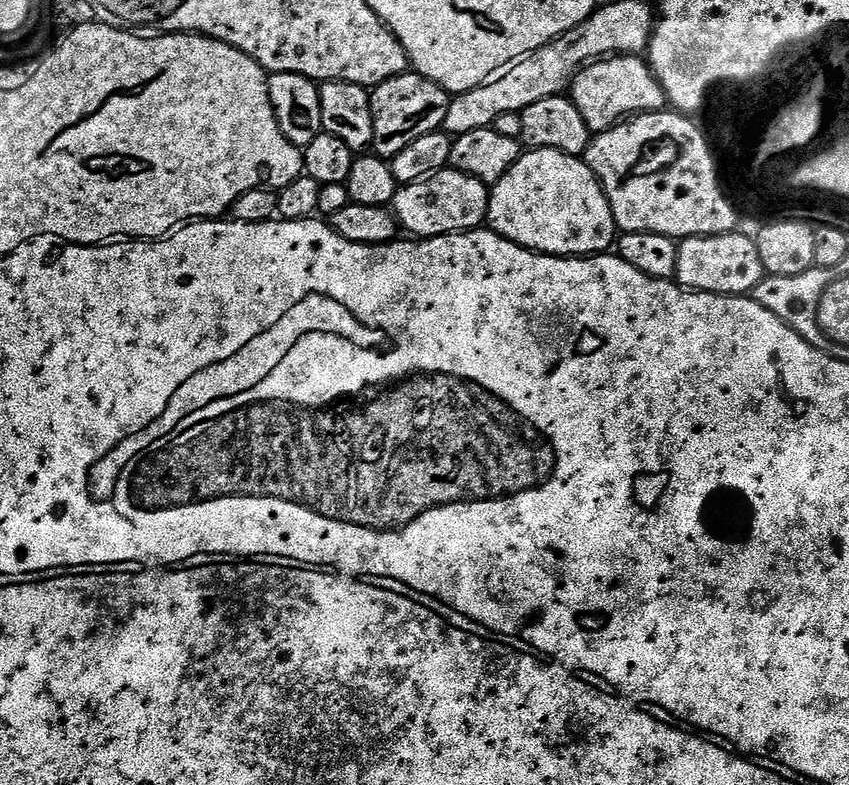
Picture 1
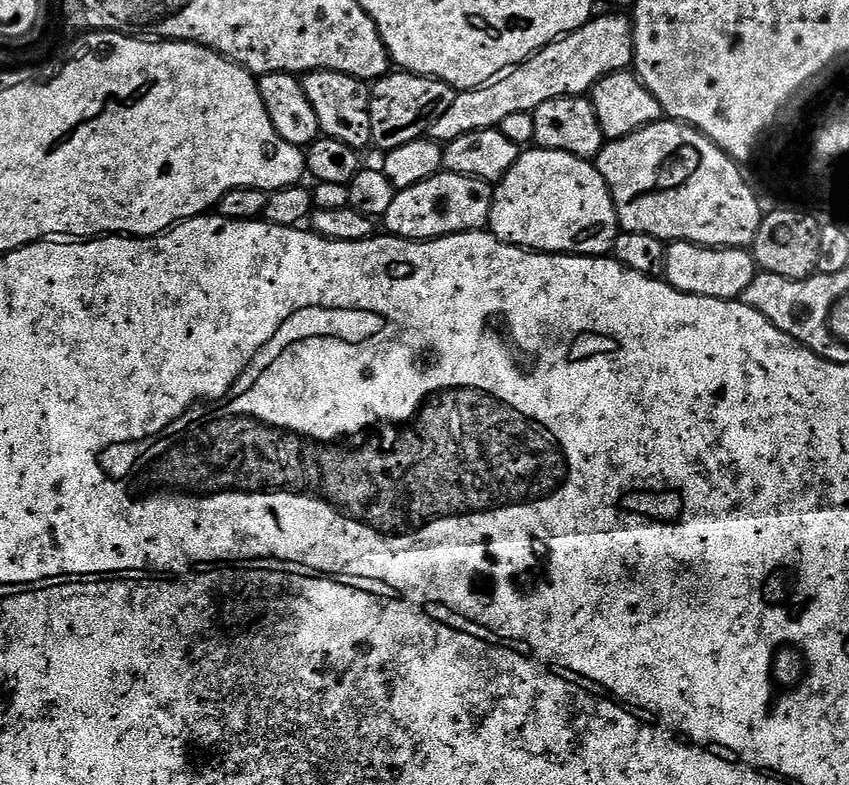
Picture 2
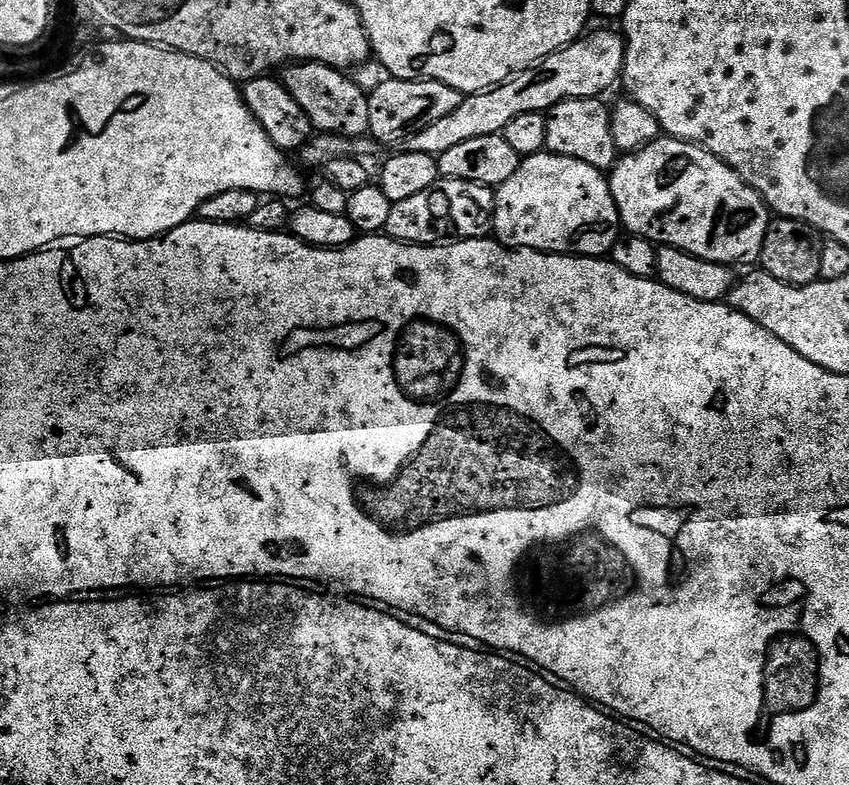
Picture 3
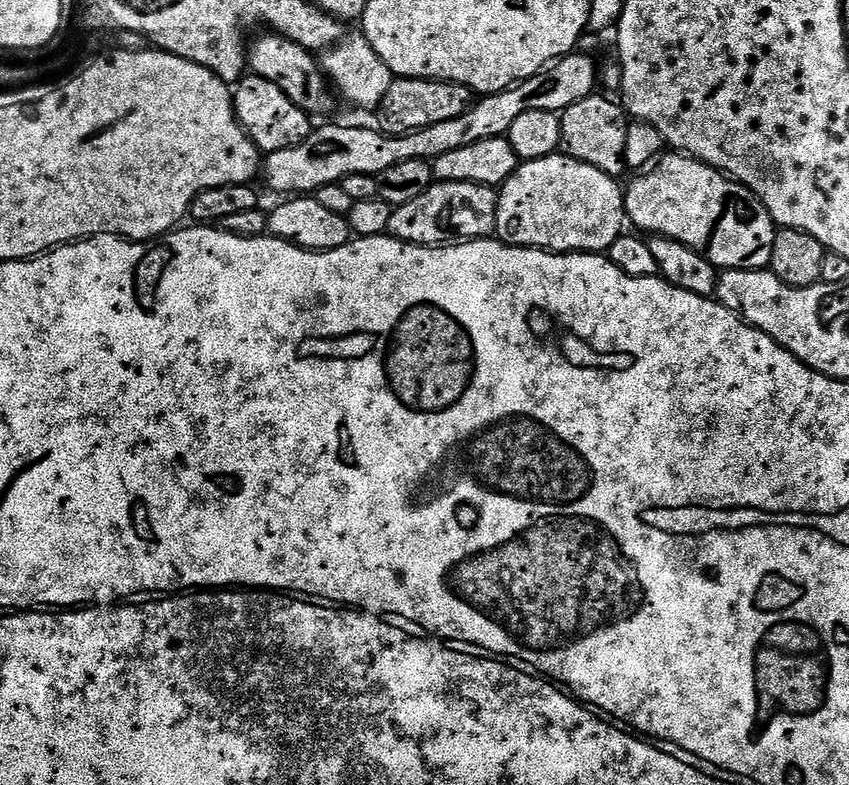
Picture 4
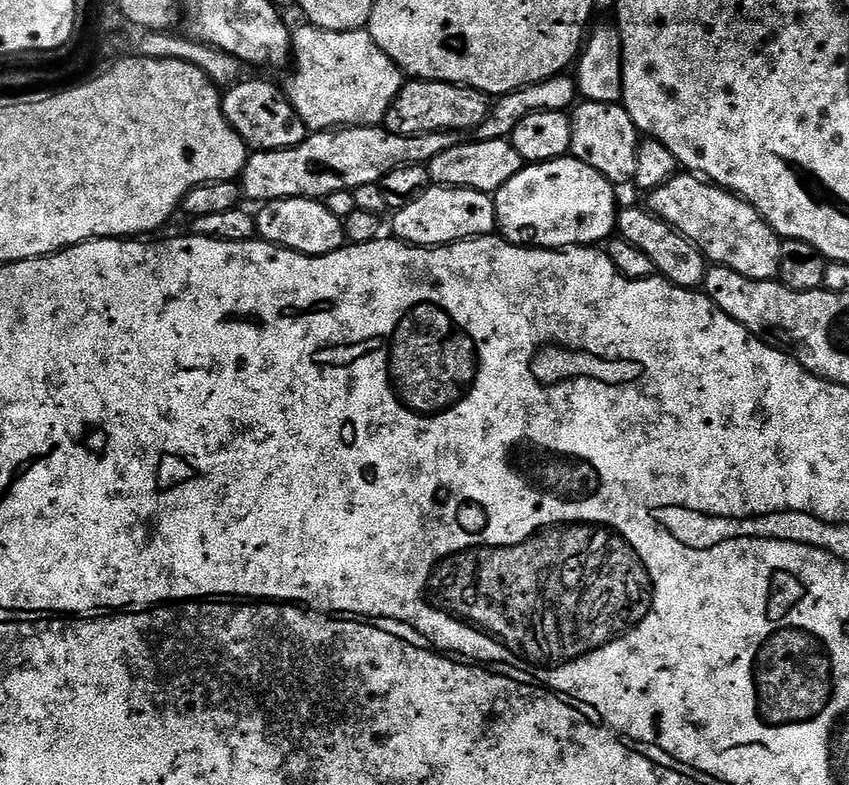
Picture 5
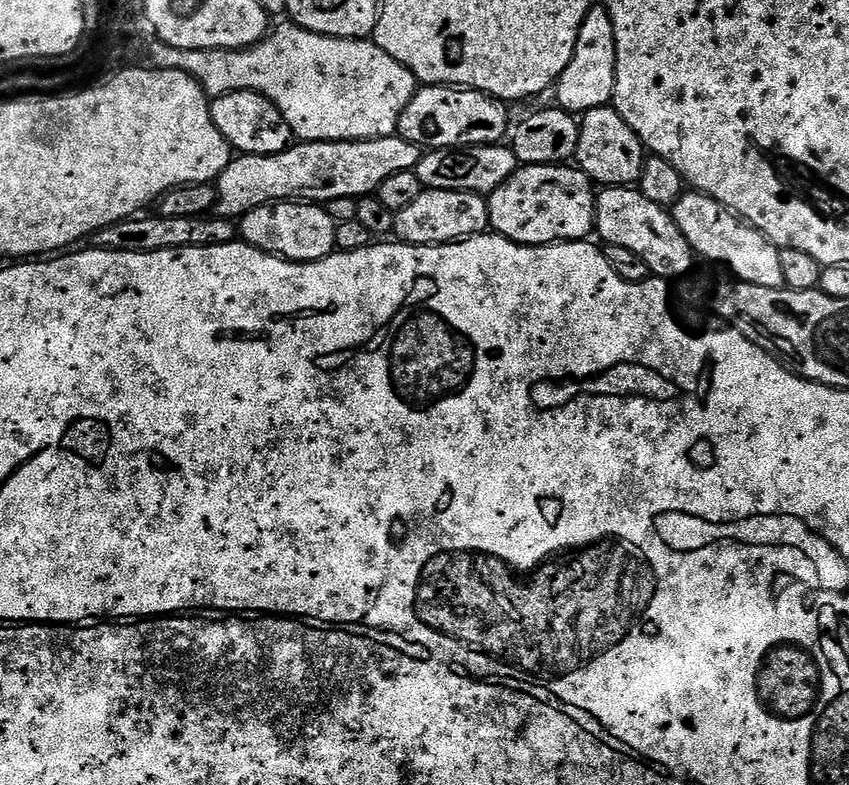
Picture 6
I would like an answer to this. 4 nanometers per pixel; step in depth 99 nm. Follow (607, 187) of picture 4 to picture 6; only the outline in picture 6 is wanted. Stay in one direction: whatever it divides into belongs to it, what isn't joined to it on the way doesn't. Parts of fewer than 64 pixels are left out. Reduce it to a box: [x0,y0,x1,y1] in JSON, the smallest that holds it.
[487,164,597,244]

